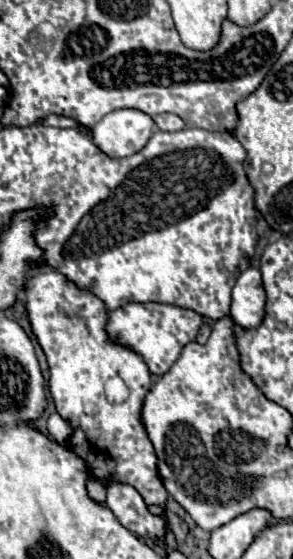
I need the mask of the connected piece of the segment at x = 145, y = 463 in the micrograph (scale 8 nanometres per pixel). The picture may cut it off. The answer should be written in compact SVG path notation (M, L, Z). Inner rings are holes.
M44 266L38 274L32 274L24 294L32 330L48 358L52 400L58 414L74 428L74 434L70 436L72 450L86 460L90 476L96 476L102 482L110 478L126 482L140 492L146 504L164 506L168 492L158 476L156 452L140 420L142 400L152 386L146 362L132 348L110 340L106 332L106 304L92 292L66 280L58 270ZM112 376L120 376L130 390L128 398L120 404L106 400L104 384Z

